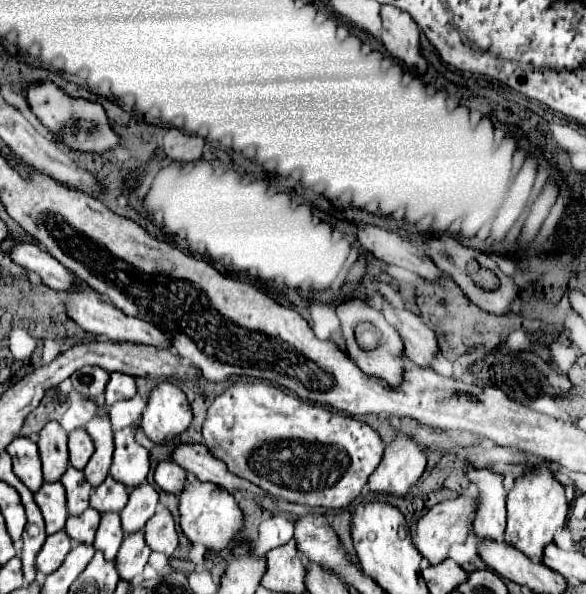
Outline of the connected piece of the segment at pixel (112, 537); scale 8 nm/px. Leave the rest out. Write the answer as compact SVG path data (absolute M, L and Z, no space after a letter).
M103 514L101 524L93 542L93 548L103 552L107 560L113 560L123 542L123 530L119 526L119 514Z

